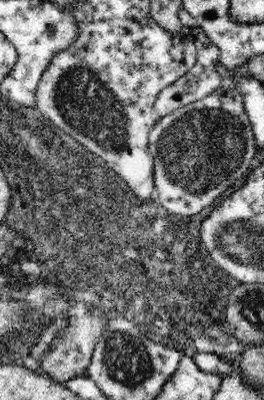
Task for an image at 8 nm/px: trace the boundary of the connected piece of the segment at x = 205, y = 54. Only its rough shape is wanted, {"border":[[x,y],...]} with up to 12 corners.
{"border":[[203,28],[187,32],[197,48],[185,75],[161,90],[159,117],[211,95],[225,83],[220,55]]}

